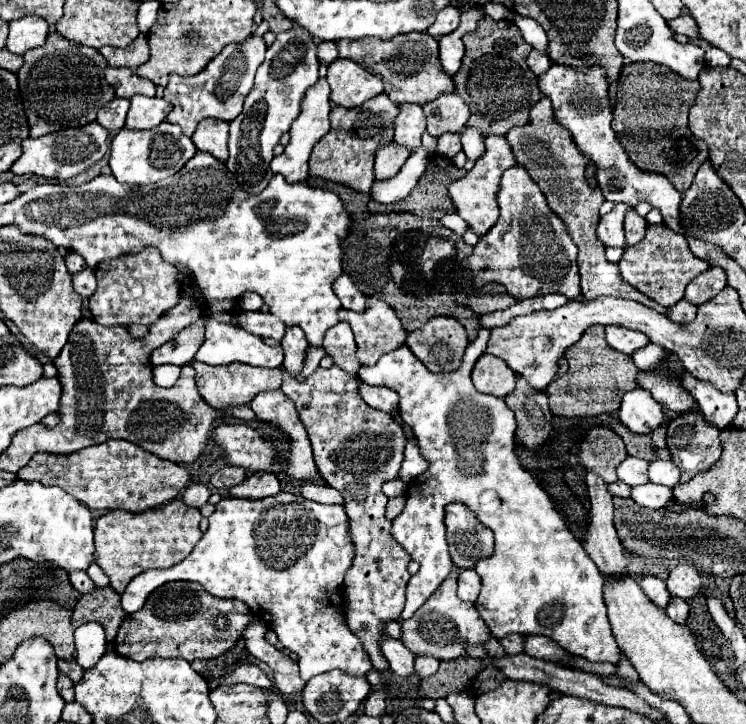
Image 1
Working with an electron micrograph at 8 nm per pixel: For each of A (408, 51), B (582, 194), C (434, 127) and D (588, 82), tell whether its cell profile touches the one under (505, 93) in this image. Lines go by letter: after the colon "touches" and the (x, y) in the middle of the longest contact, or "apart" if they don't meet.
A: touches (453, 83)
B: touches (528, 116)
C: touches (466, 104)
D: touches (538, 87)

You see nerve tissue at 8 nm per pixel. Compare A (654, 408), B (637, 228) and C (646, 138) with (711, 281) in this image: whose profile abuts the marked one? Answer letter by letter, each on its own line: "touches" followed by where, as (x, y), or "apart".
A: apart
B: apart
C: apart

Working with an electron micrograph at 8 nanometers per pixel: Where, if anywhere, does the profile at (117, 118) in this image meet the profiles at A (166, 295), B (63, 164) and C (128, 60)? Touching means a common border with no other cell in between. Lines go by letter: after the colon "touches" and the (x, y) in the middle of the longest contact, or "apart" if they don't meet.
A: apart
B: touches (103, 127)
C: apart

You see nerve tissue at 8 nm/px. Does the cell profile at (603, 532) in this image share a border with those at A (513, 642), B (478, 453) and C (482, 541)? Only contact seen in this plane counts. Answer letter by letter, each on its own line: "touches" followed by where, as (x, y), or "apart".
A: apart
B: touches (591, 559)
C: apart

